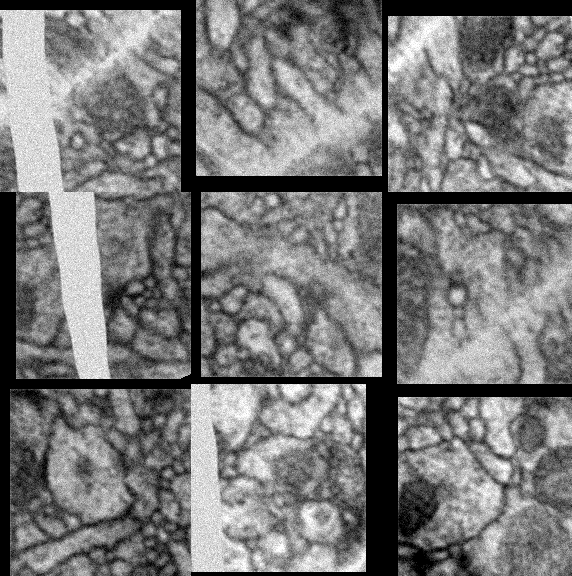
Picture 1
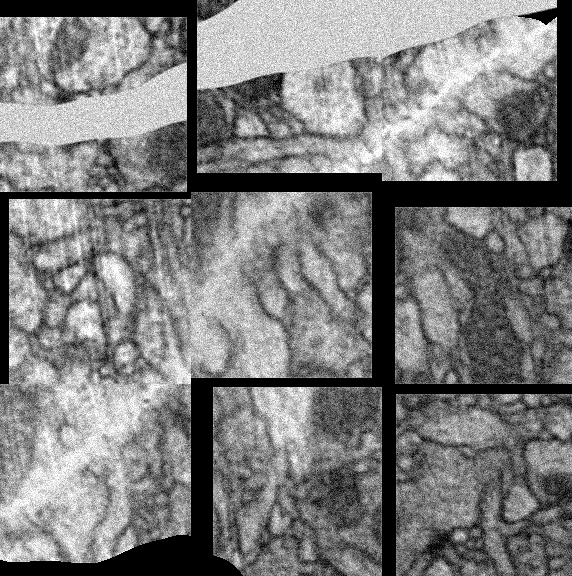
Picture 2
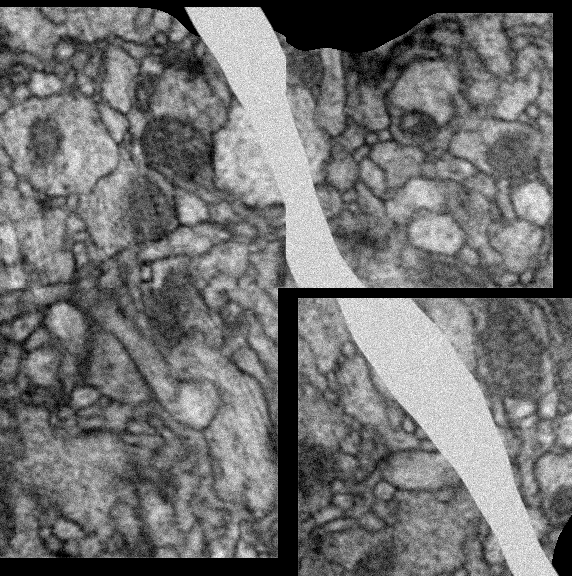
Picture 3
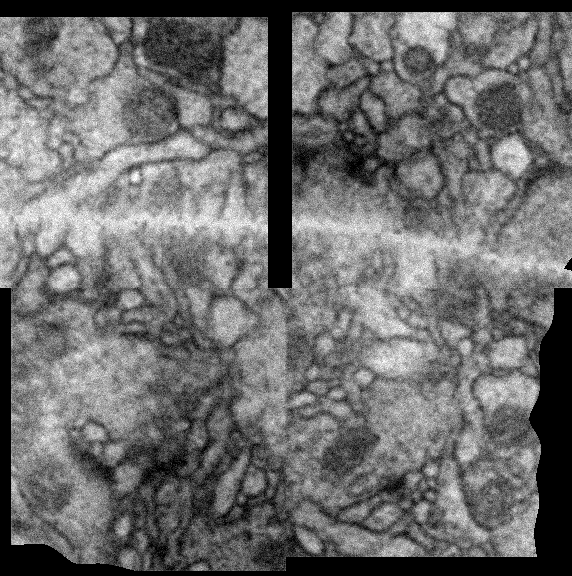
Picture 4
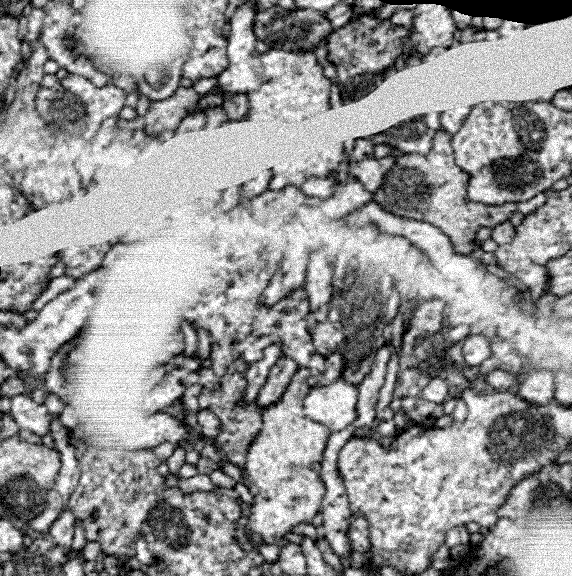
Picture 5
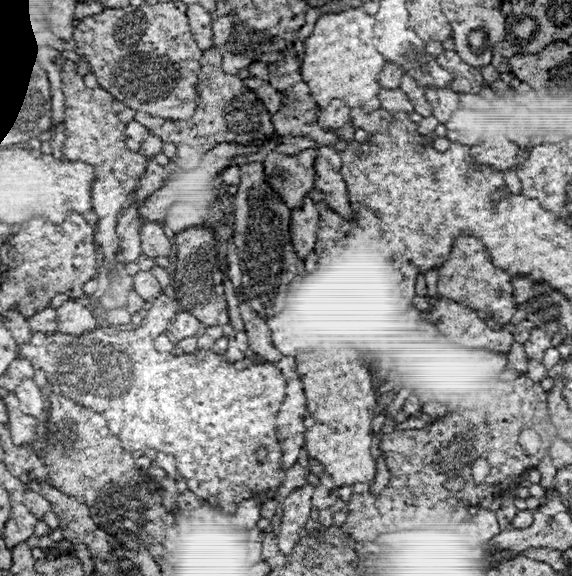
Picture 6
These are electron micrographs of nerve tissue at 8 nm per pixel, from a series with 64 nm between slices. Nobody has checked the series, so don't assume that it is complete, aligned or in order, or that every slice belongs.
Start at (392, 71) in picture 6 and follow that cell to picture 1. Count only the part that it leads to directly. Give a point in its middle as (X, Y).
(156, 460)

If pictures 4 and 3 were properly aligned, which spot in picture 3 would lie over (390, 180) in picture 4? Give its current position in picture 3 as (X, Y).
(405, 242)

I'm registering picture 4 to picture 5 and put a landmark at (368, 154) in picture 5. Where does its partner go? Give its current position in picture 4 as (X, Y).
(193, 85)

